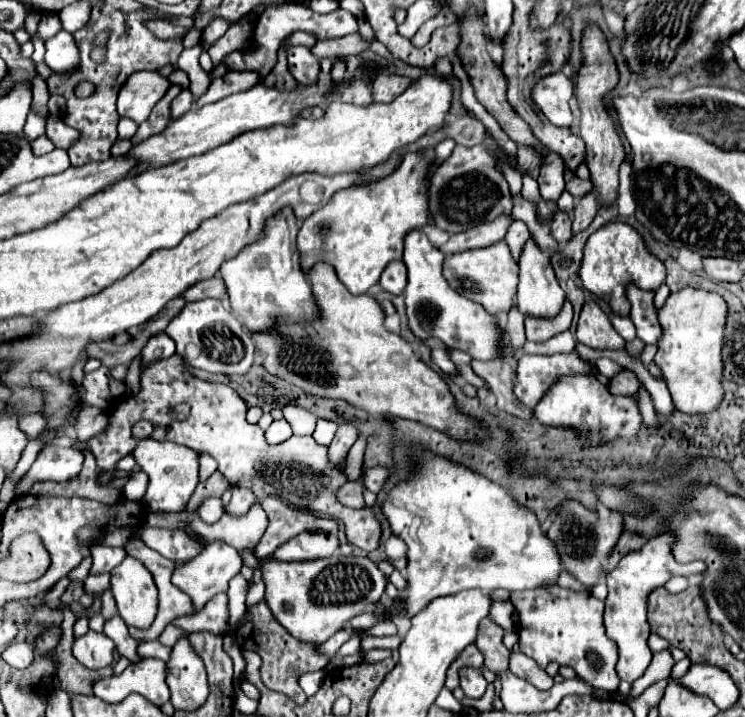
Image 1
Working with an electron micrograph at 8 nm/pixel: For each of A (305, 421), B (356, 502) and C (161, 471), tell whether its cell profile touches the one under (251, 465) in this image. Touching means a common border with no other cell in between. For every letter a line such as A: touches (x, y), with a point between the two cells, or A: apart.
A: touches (302, 435)
B: touches (339, 500)
C: touches (175, 442)

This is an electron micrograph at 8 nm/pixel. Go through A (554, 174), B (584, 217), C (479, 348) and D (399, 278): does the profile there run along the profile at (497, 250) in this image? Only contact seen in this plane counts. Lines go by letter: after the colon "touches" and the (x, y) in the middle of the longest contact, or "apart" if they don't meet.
A: apart
B: apart
C: touches (463, 294)
D: apart

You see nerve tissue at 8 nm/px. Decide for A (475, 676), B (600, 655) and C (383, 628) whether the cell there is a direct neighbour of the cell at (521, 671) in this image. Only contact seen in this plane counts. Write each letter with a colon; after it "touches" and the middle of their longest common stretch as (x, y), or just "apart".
A: apart
B: touches (533, 659)
C: apart

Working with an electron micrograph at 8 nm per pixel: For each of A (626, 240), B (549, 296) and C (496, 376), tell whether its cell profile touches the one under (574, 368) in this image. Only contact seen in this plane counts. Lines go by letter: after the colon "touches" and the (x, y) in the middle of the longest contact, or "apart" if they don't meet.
A: apart
B: apart
C: touches (514, 387)

